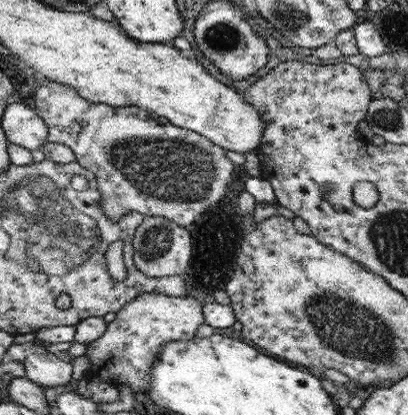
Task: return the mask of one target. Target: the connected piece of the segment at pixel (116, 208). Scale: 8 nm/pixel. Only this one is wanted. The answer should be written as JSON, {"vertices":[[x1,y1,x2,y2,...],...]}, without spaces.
{"vertices":[[50,82,40,85,34,98,36,113,50,127,49,141,64,144,75,153,75,161,91,170,98,178,99,192,103,199,103,212,113,222,118,222,128,212,138,212,146,217,171,218,180,226,194,224,198,215,211,205,223,200,232,183,234,165,224,155,223,146,216,145,203,134,180,126,160,124,149,117,149,112,136,106,116,107,90,102,78,89,70,85]]}

